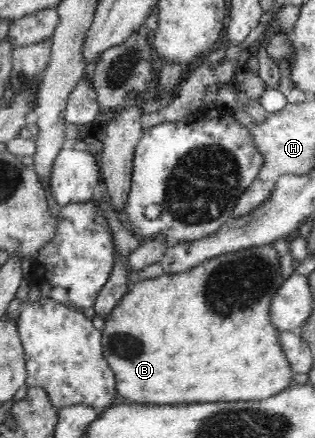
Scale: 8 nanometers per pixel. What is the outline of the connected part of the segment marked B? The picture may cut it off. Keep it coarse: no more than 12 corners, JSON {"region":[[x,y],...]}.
{"region":[[266,245],[130,284],[100,331],[117,399],[296,383]]}

